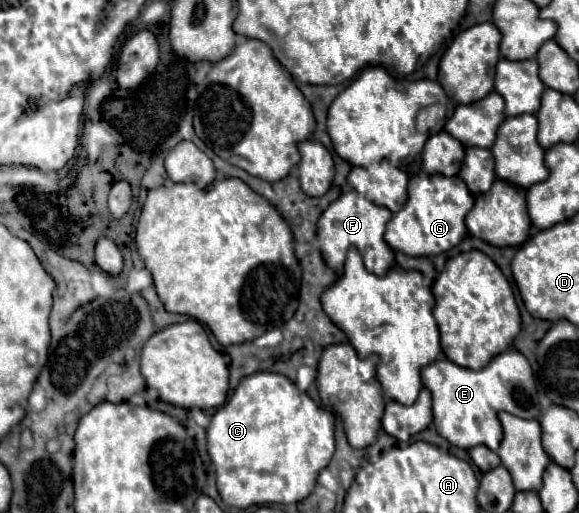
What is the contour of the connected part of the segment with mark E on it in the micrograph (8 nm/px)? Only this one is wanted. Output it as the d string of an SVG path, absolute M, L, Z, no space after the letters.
M515 349L493 357L481 371L459 367L449 359L437 359L421 369L421 381L433 397L433 425L437 433L461 449L487 445L491 451L497 451L501 443L499 411L515 413L523 419L539 417L539 399L531 365L525 355Z

